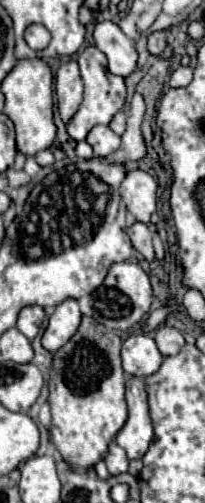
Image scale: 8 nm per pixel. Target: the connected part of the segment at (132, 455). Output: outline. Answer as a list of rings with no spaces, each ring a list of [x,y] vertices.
[[[127,377],[125,387],[129,417],[123,429],[119,429],[119,433],[115,435],[115,443],[127,451],[129,459],[141,459],[153,439],[153,425],[147,409],[147,393],[143,379],[139,377]]]

